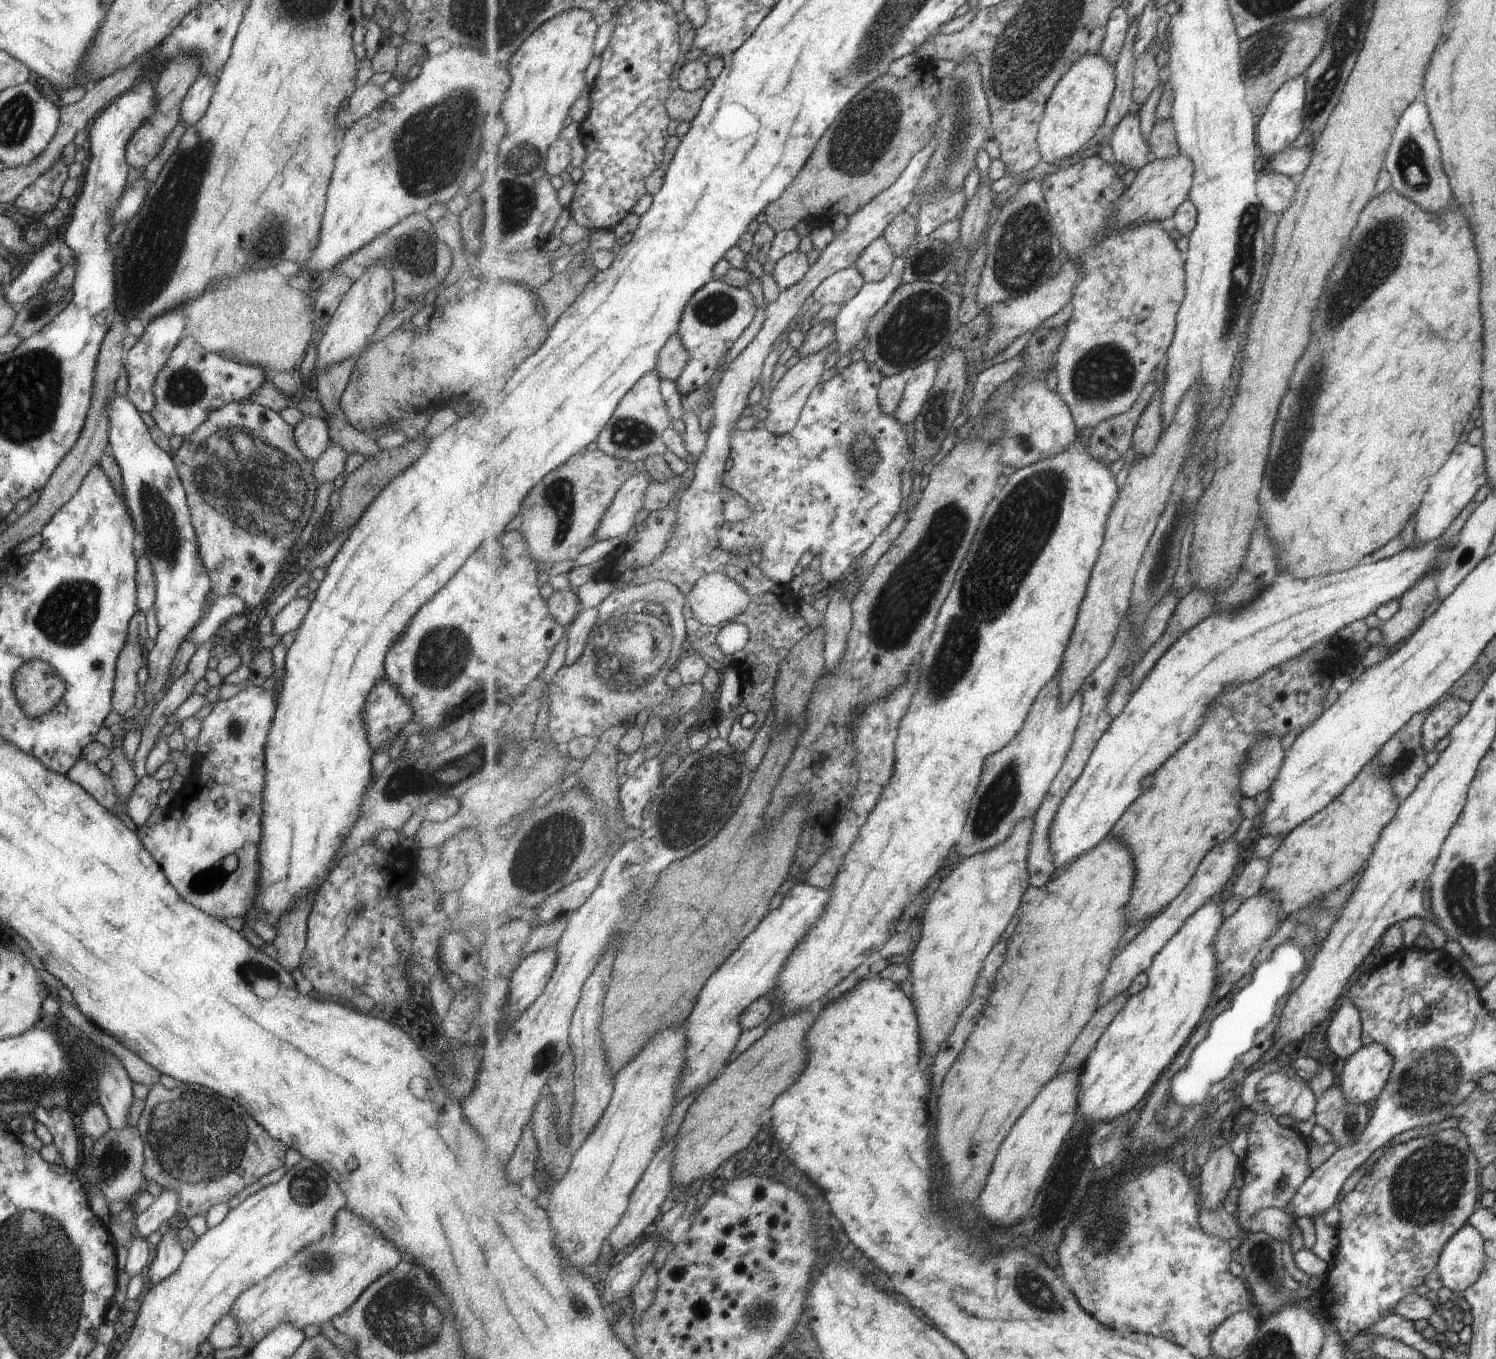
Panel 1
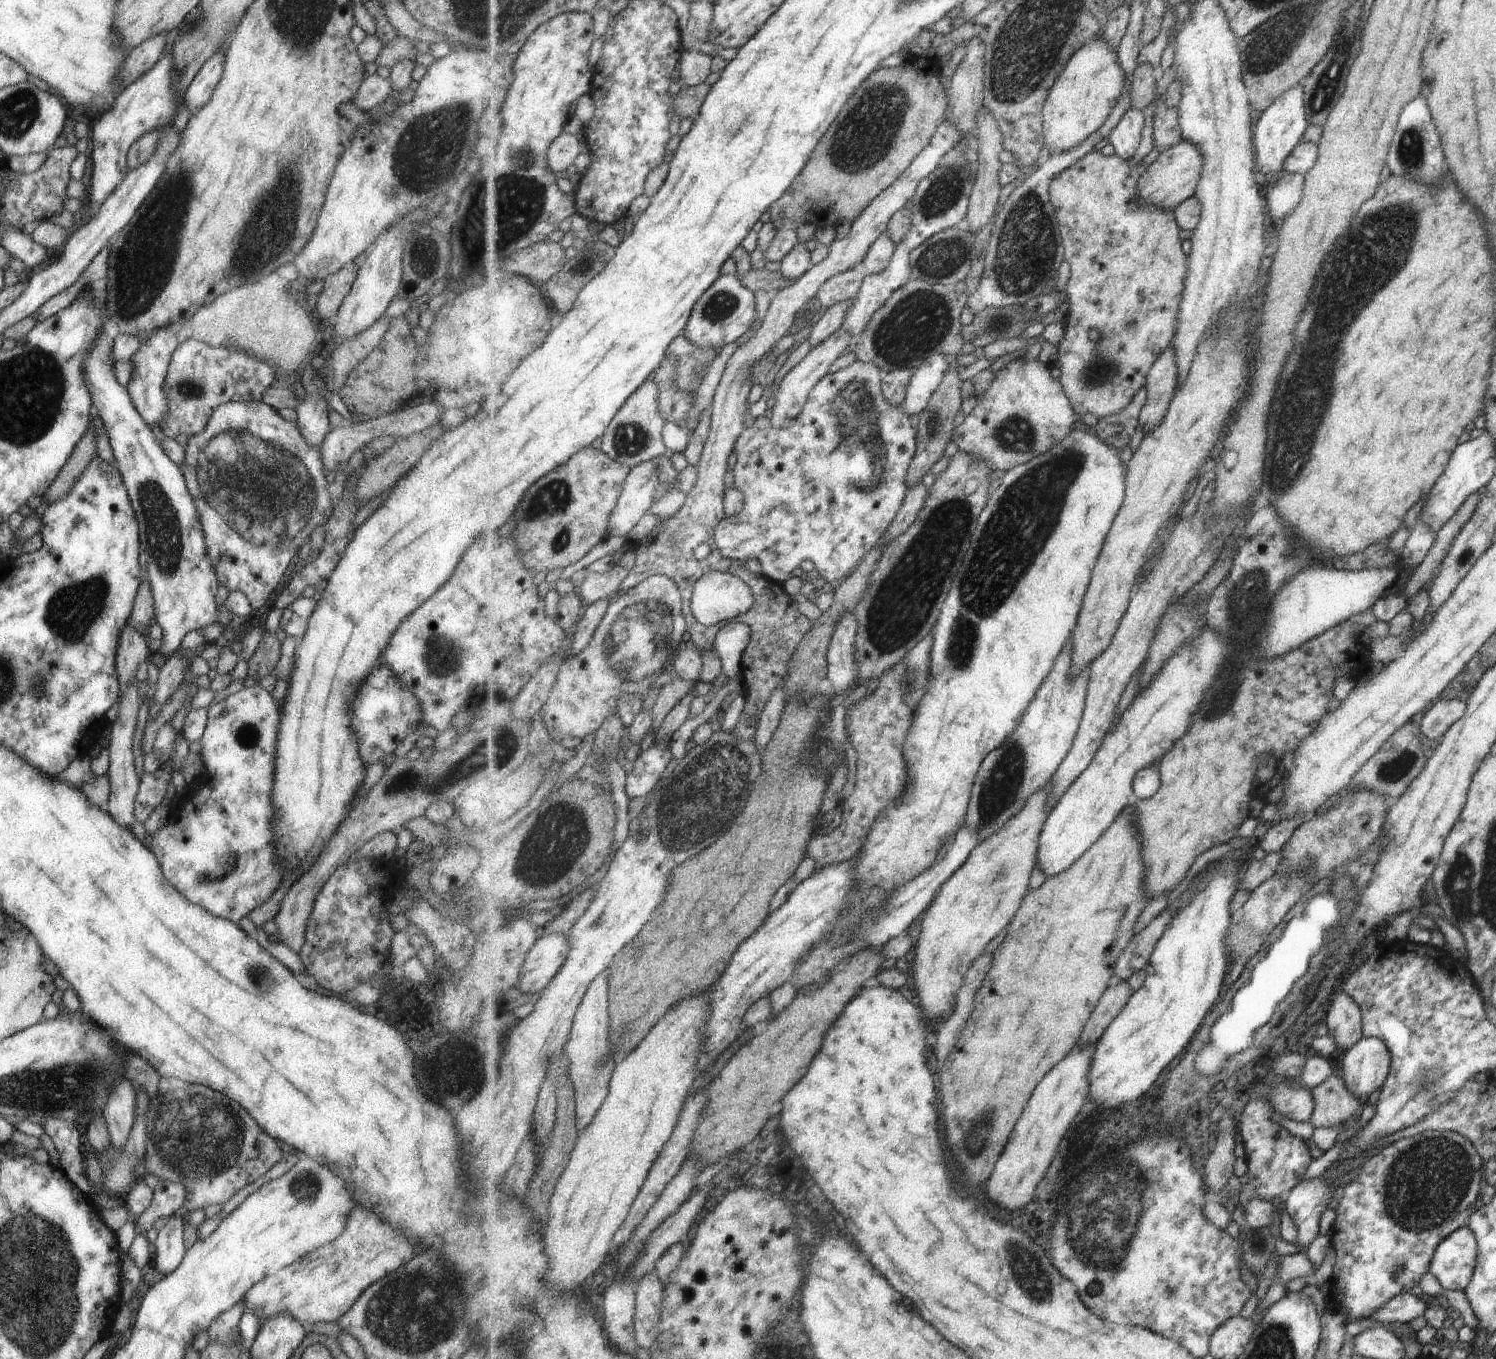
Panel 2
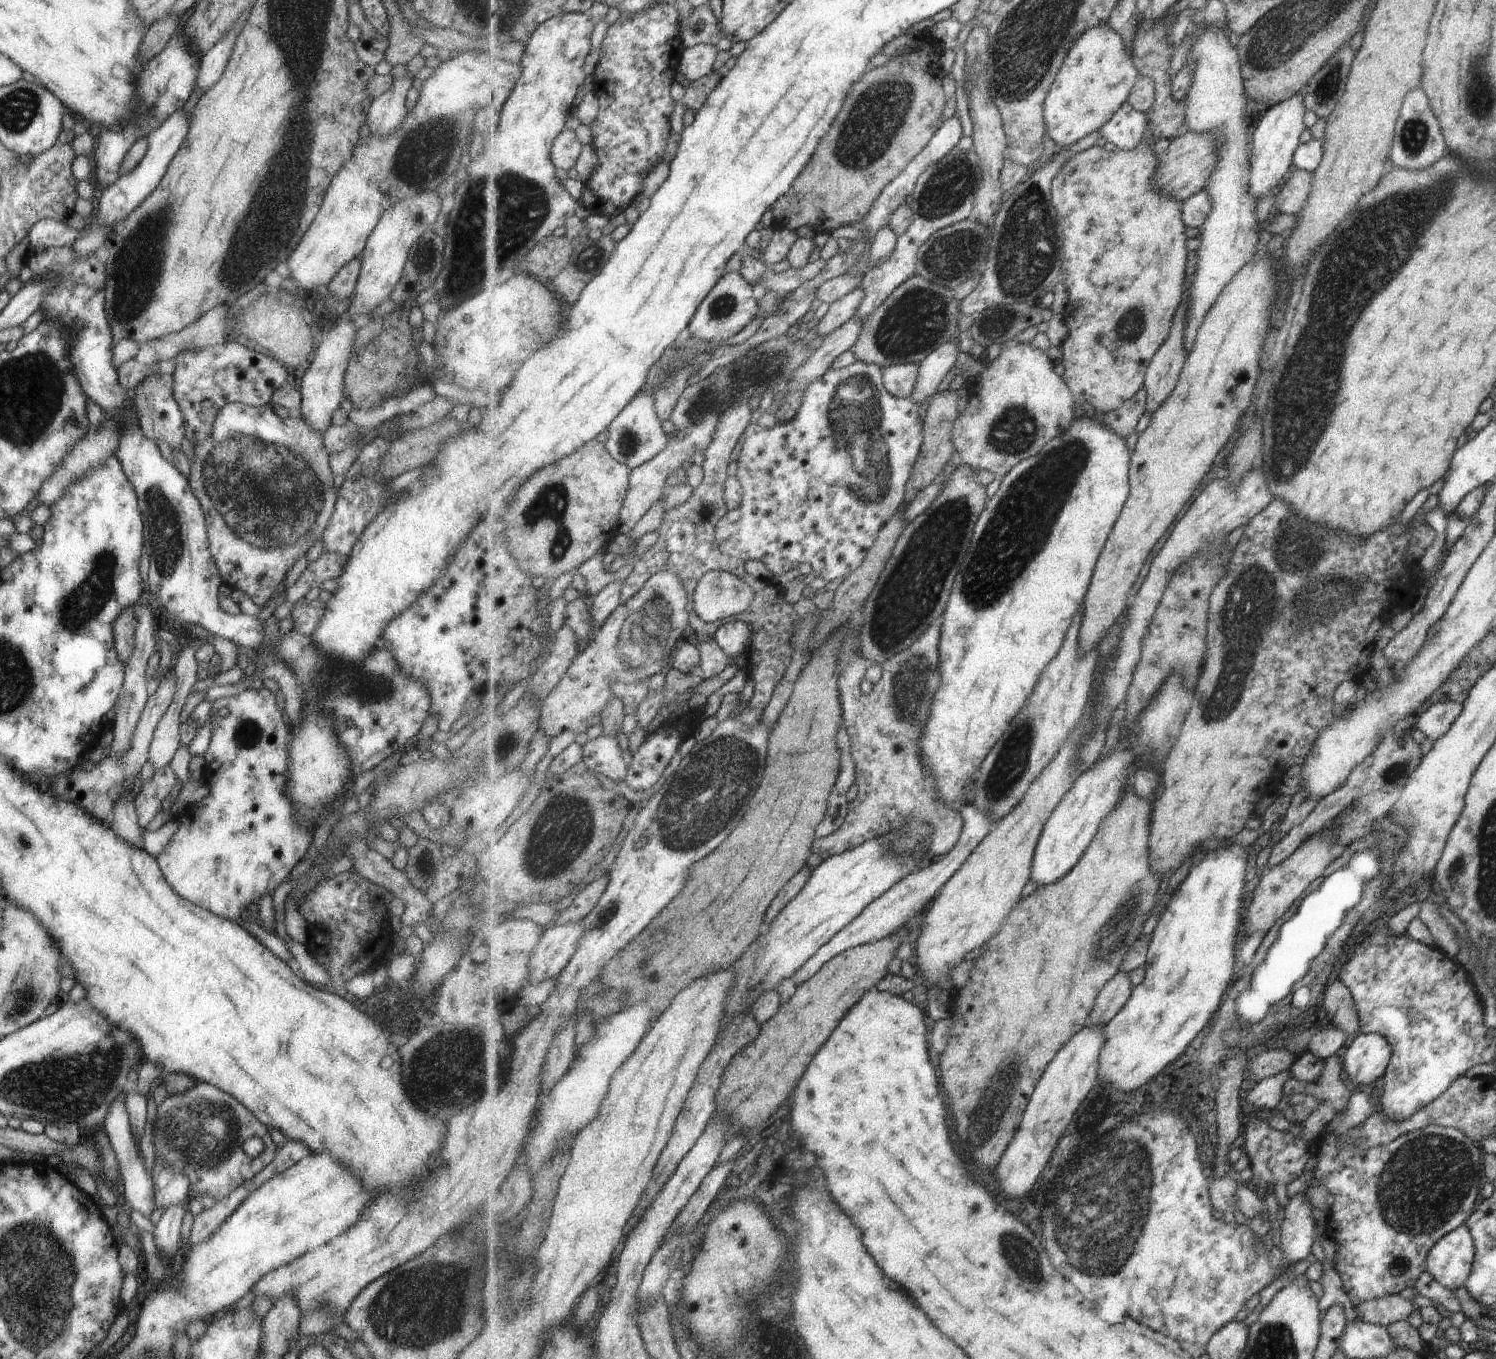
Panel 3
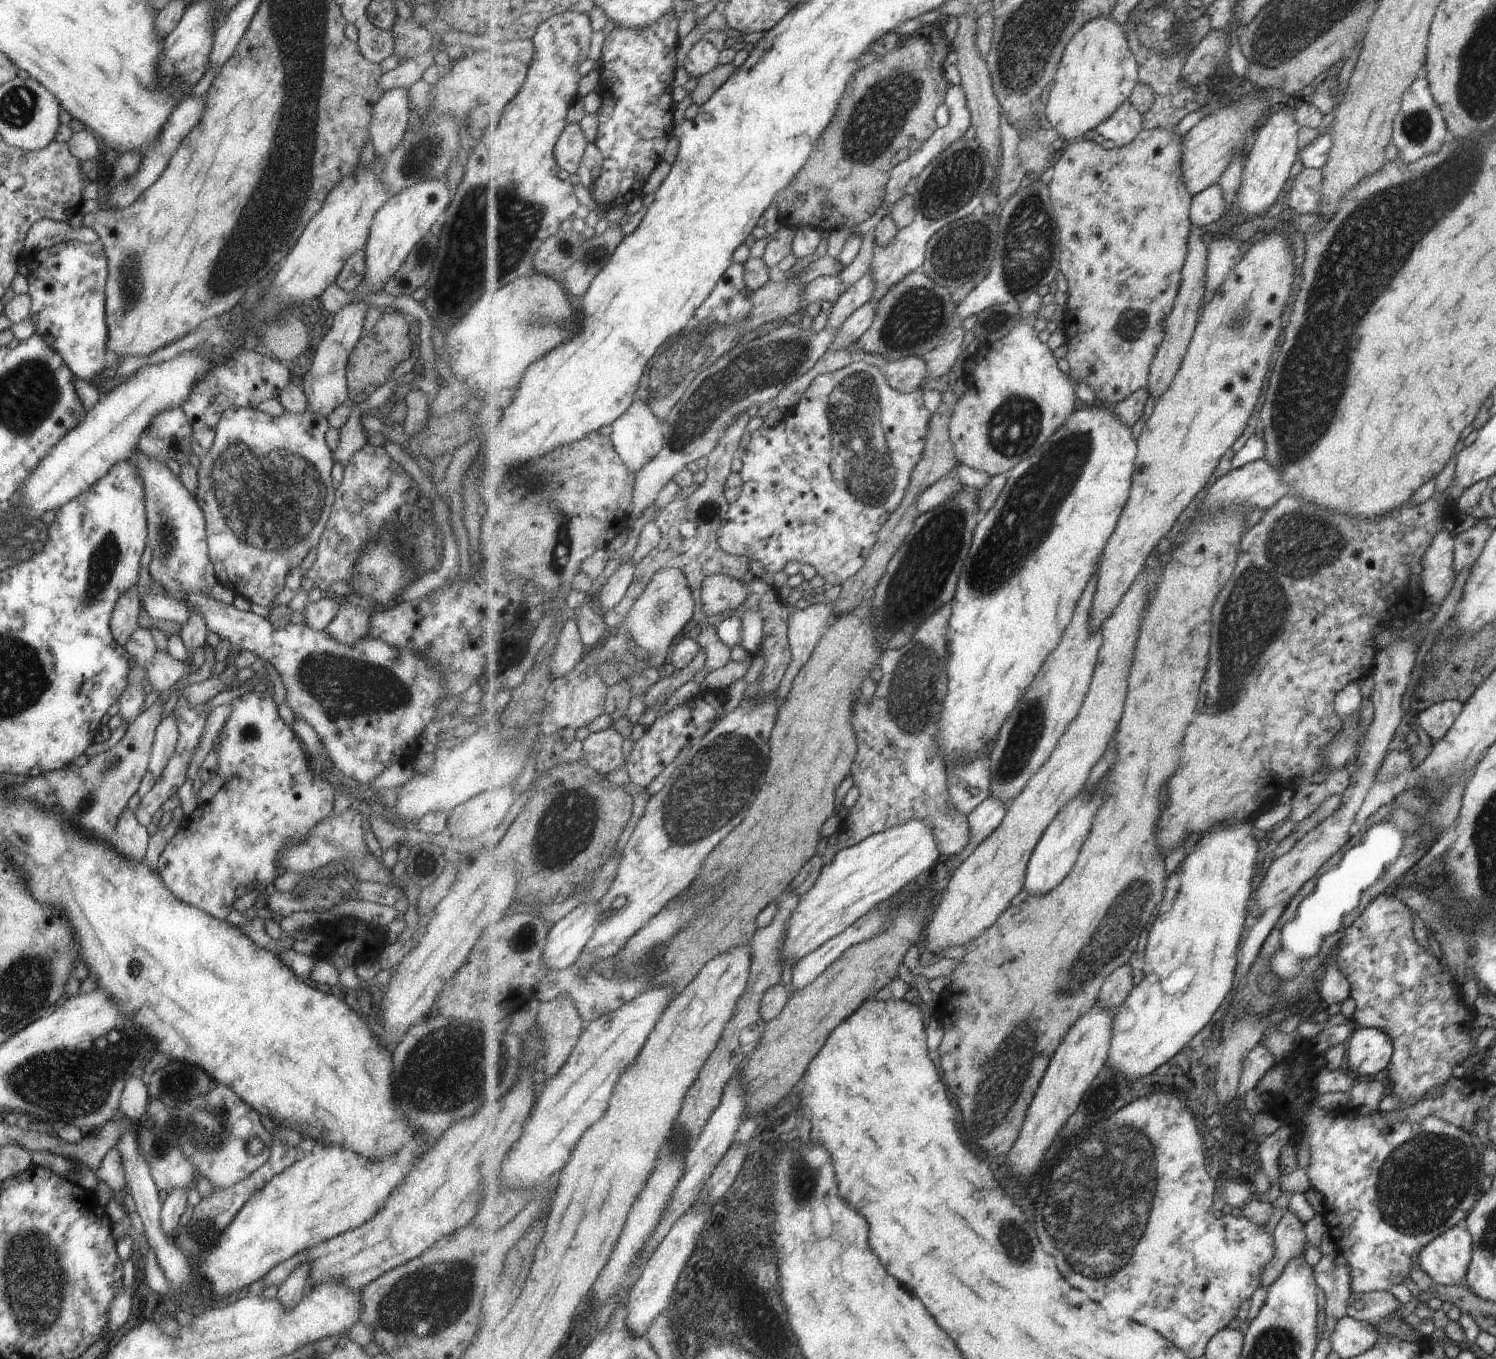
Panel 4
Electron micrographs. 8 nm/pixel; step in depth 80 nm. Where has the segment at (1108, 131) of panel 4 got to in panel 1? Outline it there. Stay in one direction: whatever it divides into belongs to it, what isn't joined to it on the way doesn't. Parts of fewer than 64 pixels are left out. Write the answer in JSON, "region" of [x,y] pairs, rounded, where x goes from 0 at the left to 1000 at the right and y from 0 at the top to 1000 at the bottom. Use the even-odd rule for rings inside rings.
{"region":[[[756,82],[748,91],[743,97],[741,106],[743,108],[747,121],[752,122],[753,125],[761,125],[767,122],[768,112],[767,102],[763,97],[763,91],[760,82]]]}

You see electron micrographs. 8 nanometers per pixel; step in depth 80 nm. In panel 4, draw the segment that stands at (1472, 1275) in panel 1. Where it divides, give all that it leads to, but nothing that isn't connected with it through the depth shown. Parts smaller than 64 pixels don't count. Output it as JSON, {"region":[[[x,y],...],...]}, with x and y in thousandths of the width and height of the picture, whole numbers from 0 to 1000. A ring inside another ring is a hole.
{"region":[[[976,900],[955,914],[948,923],[948,933],[961,946],[977,946],[983,928],[983,910]]]}

